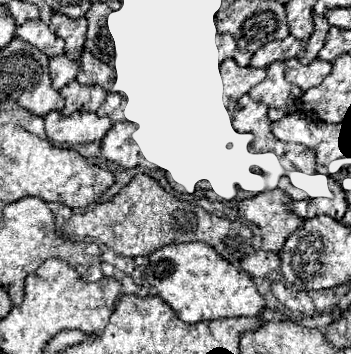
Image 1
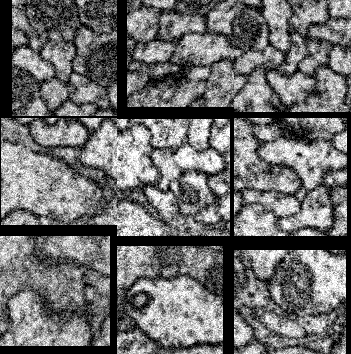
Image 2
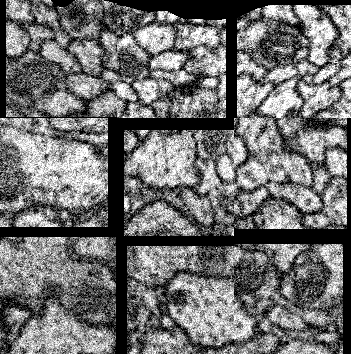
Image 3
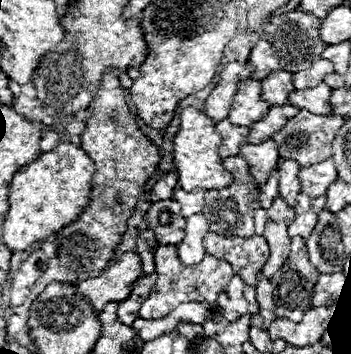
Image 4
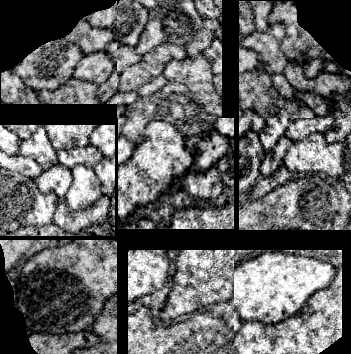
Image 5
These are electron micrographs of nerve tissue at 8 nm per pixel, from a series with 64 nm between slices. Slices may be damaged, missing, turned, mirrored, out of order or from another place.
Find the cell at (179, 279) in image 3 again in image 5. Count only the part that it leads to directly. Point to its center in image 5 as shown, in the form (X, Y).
(273, 287)

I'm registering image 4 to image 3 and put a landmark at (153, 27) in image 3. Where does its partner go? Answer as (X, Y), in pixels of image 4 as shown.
(332, 177)

